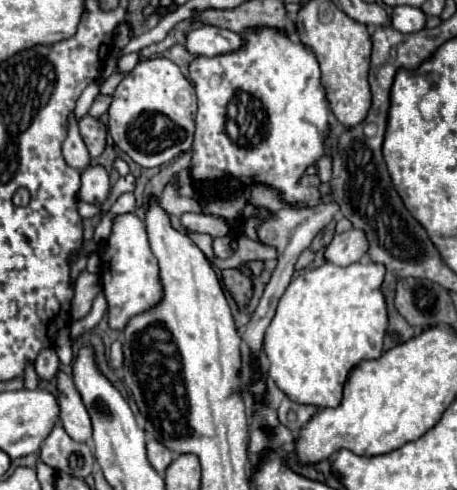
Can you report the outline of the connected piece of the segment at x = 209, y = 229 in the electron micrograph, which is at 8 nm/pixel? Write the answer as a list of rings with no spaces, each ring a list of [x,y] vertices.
[[[185,213],[181,217],[181,225],[187,231],[195,231],[195,233],[207,233],[213,239],[217,237],[225,237],[229,233],[229,225],[227,221],[223,221],[223,217],[215,217],[215,215],[205,215],[205,213]]]

